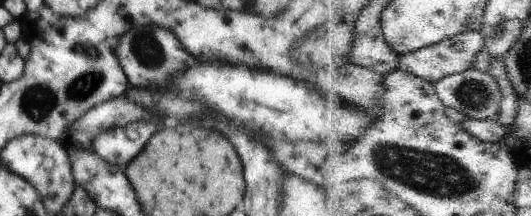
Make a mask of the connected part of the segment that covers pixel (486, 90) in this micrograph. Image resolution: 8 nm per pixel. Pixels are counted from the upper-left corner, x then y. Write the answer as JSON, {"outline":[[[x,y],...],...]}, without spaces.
{"outline":[[[474,67],[468,72],[453,74],[437,83],[437,91],[446,106],[456,108],[467,118],[490,120],[502,114],[505,95],[491,72],[480,72]]]}

